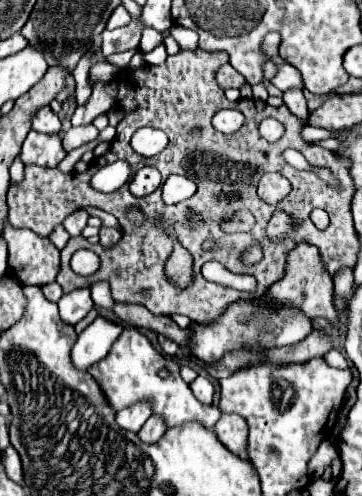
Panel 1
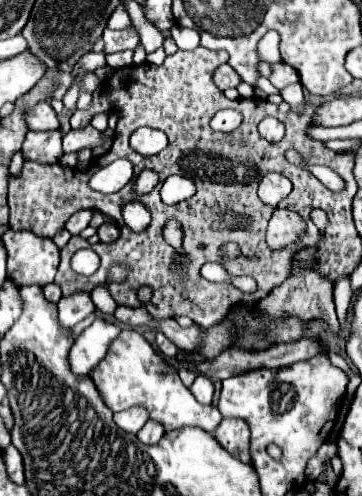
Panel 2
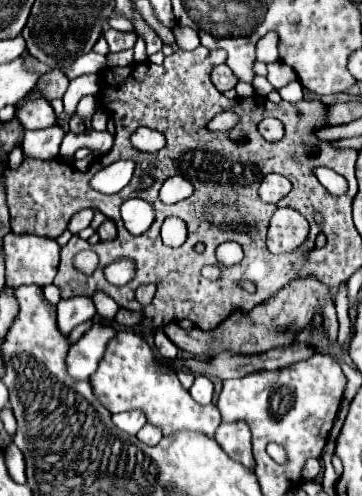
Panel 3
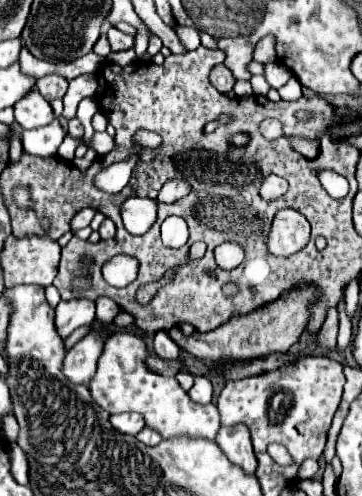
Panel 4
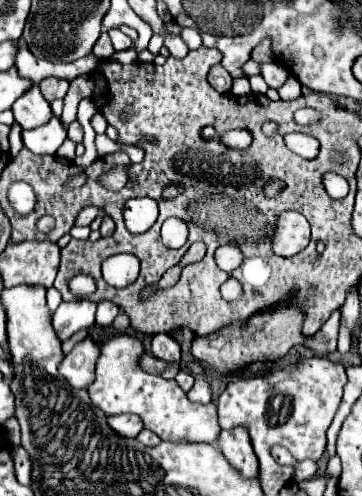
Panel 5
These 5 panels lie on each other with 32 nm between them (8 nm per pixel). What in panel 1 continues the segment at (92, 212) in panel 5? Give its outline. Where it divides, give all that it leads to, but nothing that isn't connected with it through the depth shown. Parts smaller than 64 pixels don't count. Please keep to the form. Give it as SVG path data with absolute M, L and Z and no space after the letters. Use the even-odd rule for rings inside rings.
M76 210L76 212L72 212L72 214L68 216L68 220L62 222L62 226L66 228L66 232L68 232L70 236L80 236L82 230L84 230L84 226L86 226L86 222L88 222L88 218L90 218L90 216L88 216L84 210Z

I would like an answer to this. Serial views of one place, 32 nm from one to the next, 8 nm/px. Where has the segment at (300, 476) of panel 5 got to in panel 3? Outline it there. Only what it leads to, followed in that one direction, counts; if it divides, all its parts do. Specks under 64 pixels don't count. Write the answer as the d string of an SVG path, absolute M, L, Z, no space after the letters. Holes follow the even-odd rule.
M310 458L310 460L306 462L304 470L302 470L302 476L304 476L304 480L316 480L318 474L320 474L320 470L322 470L320 458Z

